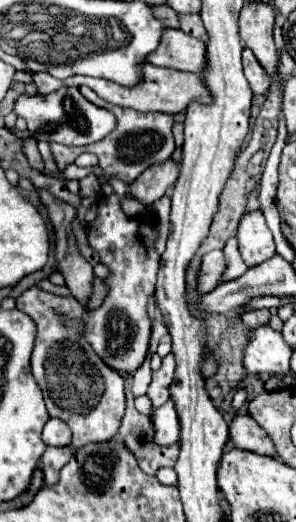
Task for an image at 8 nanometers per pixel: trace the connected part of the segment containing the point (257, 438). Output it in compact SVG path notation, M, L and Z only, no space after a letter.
M242 413L234 415L234 419L230 421L230 441L238 449L276 457L270 437L260 431L258 423L254 423L254 419L250 419L250 415L242 415Z

